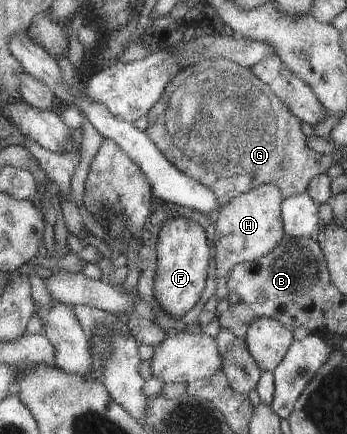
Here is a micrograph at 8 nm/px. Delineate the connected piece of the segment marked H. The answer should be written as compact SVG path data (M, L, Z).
M266 183L237 195L230 203L220 207L214 216L216 289L218 300L229 298L228 273L240 262L252 262L269 254L285 238L284 220L281 217L281 203L284 195L274 183Z

